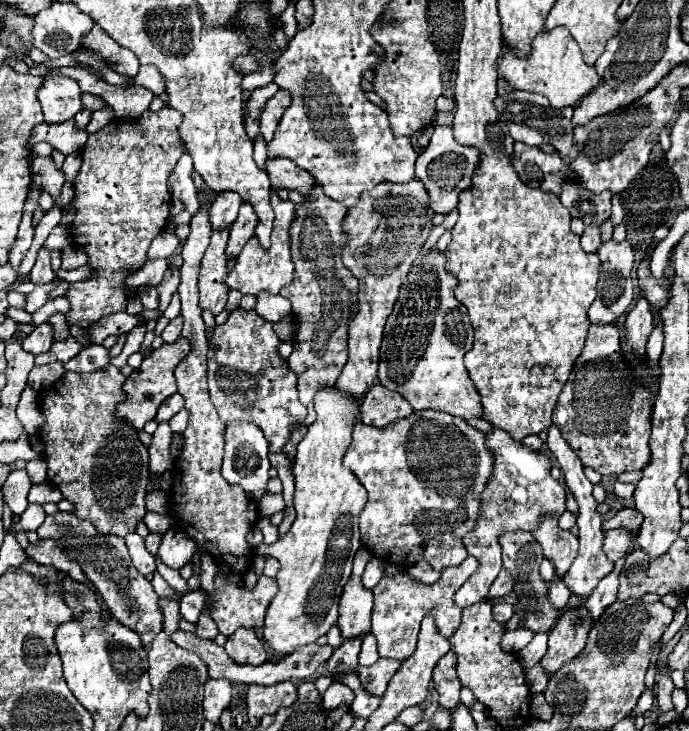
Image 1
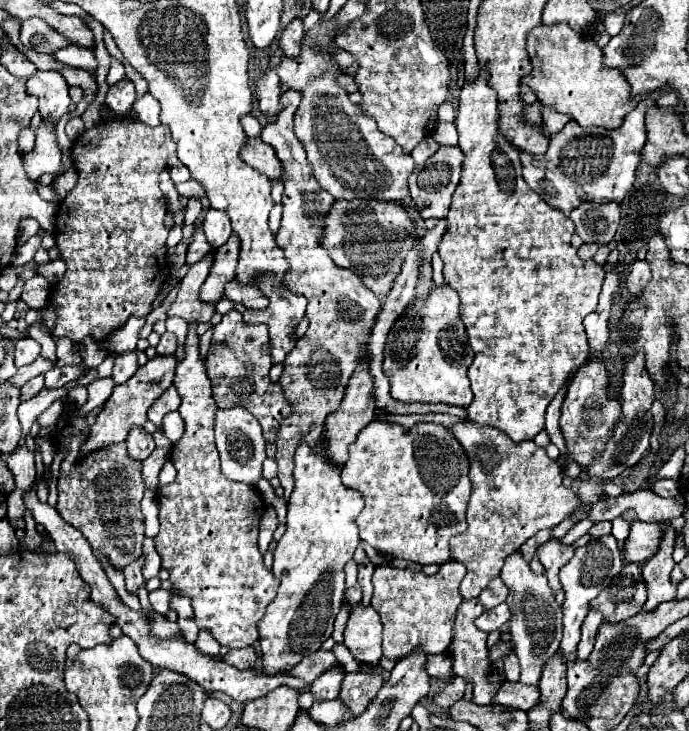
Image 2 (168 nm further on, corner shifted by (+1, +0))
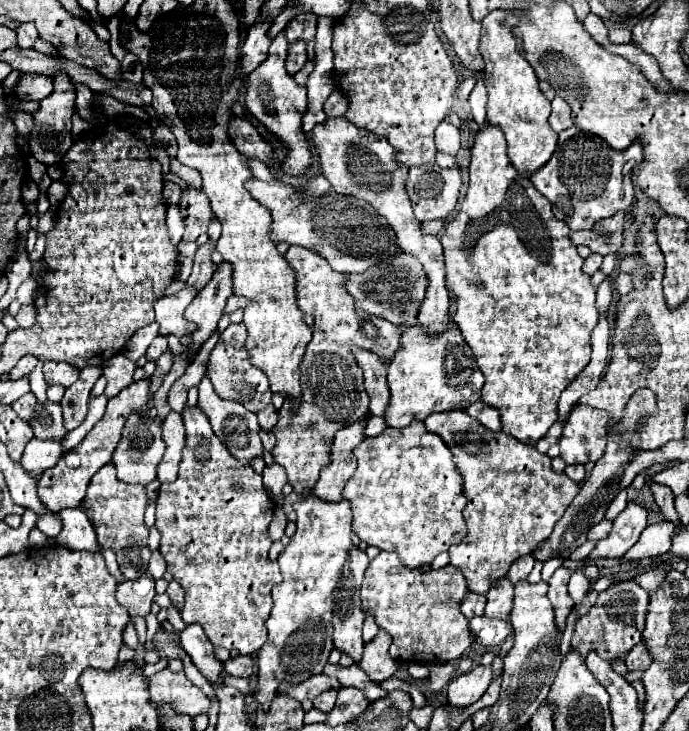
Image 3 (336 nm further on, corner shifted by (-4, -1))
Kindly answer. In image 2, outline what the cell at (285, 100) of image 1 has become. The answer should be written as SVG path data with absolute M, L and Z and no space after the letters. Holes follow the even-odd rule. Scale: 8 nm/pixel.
M287 90L281 96L281 104L285 110L277 114L269 126L261 130L261 140L275 148L277 158L281 160L281 166L285 172L281 172L281 182L285 186L283 190L283 220L279 234L275 236L277 246L285 252L285 258L289 260L291 272L285 276L285 286L293 292L299 292L307 298L307 318L309 318L309 330L305 336L297 340L297 346L289 352L289 356L283 362L283 374L281 374L281 388L285 392L285 398L291 404L291 416L289 420L283 420L277 432L277 464L279 472L277 478L281 480L281 486L285 490L285 498L293 490L293 456L297 450L297 444L307 442L311 448L317 448L317 440L321 438L325 418L329 412L337 410L337 404L341 404L341 396L345 394L345 384L349 382L349 376L353 376L357 364L361 362L371 328L375 324L375 318L381 310L381 302L365 284L355 276L355 272L349 272L345 268L339 268L329 258L327 250L319 244L321 240L321 224L325 220L327 210L335 202L335 198L319 188L317 180L313 178L311 164L305 158L305 148L297 140L293 132L293 116L301 102L301 92ZM291 418L307 418L305 424L295 424Z

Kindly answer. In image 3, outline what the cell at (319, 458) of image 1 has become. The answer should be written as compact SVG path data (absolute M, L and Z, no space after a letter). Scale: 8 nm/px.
M306 489L302 501L294 503L294 511L298 515L296 533L278 557L284 581L272 589L274 607L266 621L268 641L258 651L258 687L254 695L264 709L274 699L282 681L298 683L310 675L322 673L334 647L334 589L340 583L342 567L350 559L350 549L354 545L350 501L322 501Z

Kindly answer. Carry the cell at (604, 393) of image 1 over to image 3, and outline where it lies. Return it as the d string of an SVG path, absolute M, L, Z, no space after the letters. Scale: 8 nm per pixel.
M576 403L570 411L568 421L564 423L560 439L560 457L572 463L598 461L606 447L606 425L610 415L602 409Z

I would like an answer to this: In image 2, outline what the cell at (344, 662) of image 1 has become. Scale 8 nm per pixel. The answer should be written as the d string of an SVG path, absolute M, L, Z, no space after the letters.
M333 668L325 674L321 674L313 684L311 684L311 694L315 698L315 702L323 702L323 700L335 700L339 696L341 690L341 680L345 678L345 672L341 668Z

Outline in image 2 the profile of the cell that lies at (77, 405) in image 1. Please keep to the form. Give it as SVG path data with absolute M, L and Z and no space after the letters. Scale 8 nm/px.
M71 406L61 414L57 422L57 434L53 438L55 446L67 448L65 462L61 464L61 476L57 482L59 488L59 504L57 510L65 522L75 526L91 544L93 550L107 556L113 568L123 570L127 564L141 556L143 544L143 514L141 514L141 498L143 498L143 478L141 478L141 462L131 460L127 456L125 442L113 444L105 450L89 454L83 462L75 462L79 456L79 446L87 440L89 428L99 410L91 412L87 418L77 414L77 408Z

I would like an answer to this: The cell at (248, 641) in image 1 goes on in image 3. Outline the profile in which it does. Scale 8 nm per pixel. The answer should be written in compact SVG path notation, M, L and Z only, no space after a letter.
M236 655L224 663L224 669L234 677L250 677L254 669L254 661L250 655Z

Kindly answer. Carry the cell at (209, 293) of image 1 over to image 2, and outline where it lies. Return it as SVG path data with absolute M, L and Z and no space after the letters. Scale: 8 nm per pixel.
M207 256L189 268L187 276L181 280L181 288L177 292L175 302L167 308L167 316L179 316L185 322L189 320L209 322L211 320L215 312L215 304L205 304L199 300L199 288L205 282L211 264L213 264L213 256Z

